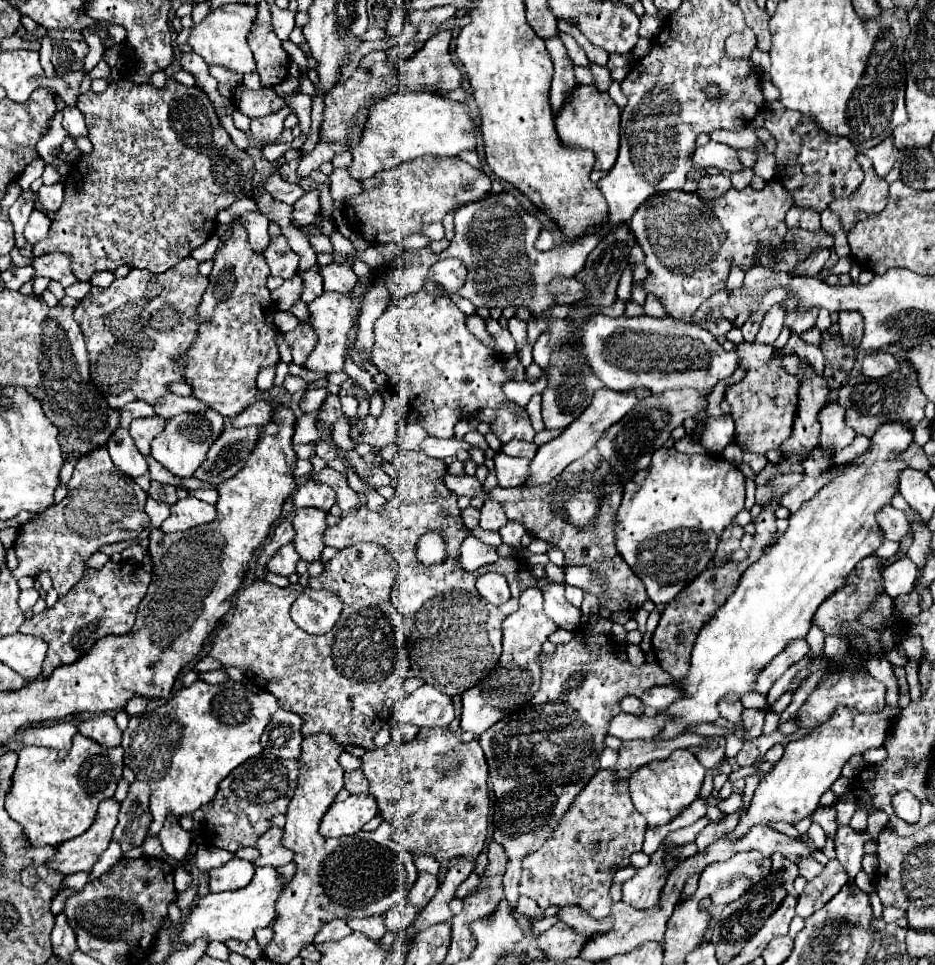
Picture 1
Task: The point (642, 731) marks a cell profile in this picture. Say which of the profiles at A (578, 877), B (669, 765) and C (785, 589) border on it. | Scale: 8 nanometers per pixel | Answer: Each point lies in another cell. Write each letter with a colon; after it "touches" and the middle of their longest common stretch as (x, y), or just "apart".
A: touches (638, 739)
B: apart
C: touches (661, 729)

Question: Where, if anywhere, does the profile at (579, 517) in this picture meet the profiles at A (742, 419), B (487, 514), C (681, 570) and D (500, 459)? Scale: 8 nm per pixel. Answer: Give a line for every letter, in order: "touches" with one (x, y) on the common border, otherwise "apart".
A: apart
B: touches (501, 506)
C: touches (620, 554)
D: touches (510, 487)

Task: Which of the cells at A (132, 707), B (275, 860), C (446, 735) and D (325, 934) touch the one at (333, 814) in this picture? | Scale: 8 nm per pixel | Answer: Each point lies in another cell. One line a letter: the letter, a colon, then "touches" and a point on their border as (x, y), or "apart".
A: apart
B: apart
C: touches (375, 802)
D: apart

